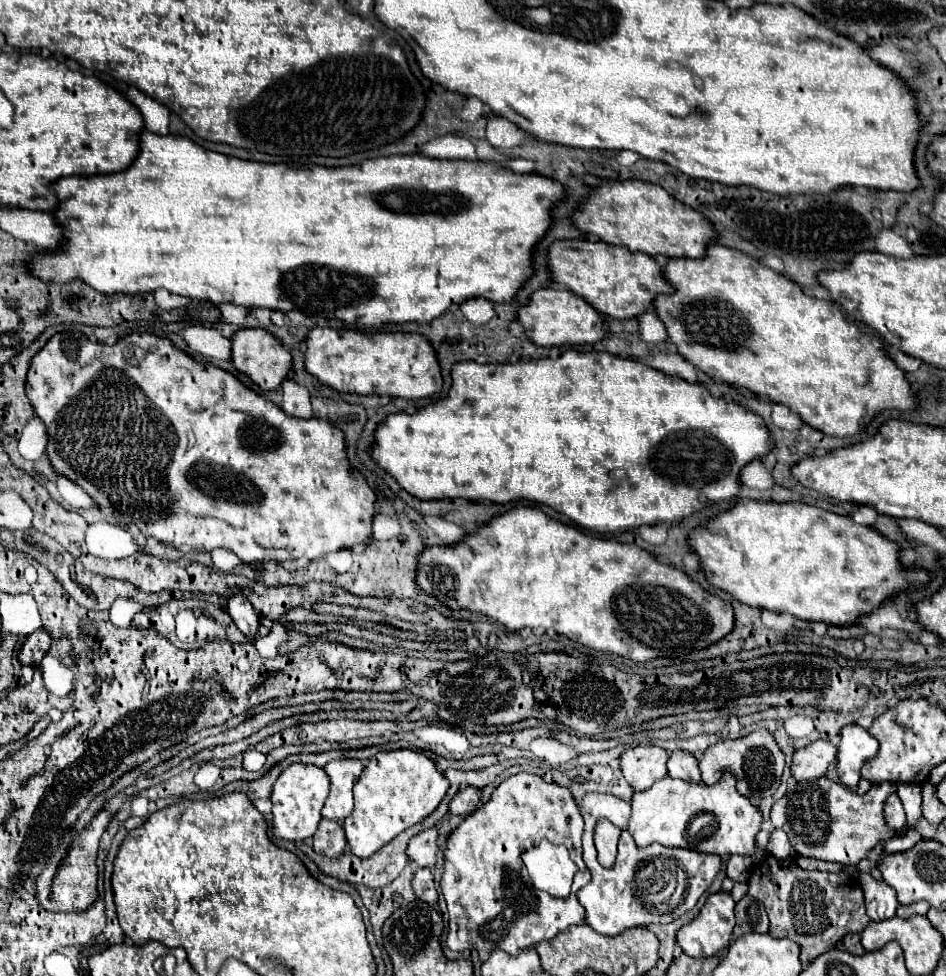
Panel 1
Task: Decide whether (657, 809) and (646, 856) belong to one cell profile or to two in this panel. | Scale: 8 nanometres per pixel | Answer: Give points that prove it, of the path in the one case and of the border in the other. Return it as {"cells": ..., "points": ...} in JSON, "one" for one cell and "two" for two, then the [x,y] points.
{"cells":"two","points":[[630,802],[631,816],[627,829],[637,847],[647,847],[647,845],[658,843],[665,847],[692,849],[693,851],[718,855],[722,858]]}

